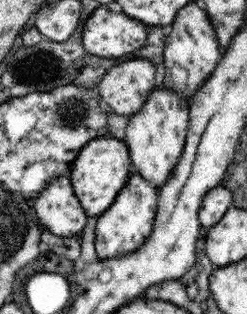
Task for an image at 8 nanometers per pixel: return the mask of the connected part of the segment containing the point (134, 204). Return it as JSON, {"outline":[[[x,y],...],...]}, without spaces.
{"outline":[[[135,170],[127,178],[126,185],[119,190],[114,203],[97,217],[95,226],[95,250],[99,260],[112,257],[126,257],[142,247],[142,243],[150,237],[154,227],[157,211],[158,187],[146,181]]]}

